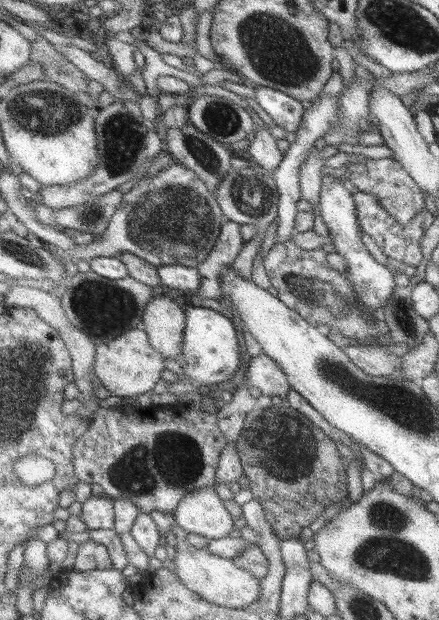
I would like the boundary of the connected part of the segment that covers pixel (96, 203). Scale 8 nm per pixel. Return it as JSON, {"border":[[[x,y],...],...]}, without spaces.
{"border":[[[115,189],[109,194],[73,208],[57,210],[45,203],[37,203],[34,209],[43,224],[93,233],[99,237],[108,231],[110,224],[113,222],[113,217],[124,203],[124,198],[125,194]]]}

